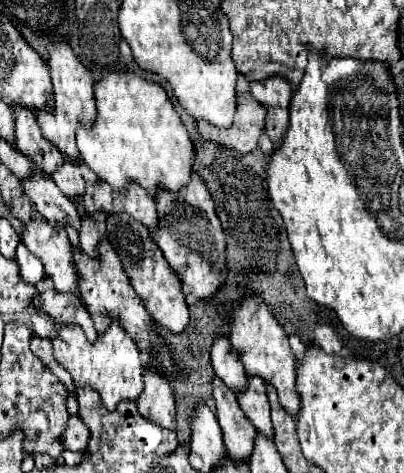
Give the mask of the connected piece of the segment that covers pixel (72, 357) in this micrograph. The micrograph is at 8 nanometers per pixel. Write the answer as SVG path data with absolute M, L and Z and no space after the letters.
M111 323L111 327L91 345L85 339L81 327L57 327L57 339L53 339L53 355L55 359L69 371L73 383L77 387L91 387L99 393L101 403L107 411L115 411L121 401L137 401L143 391L143 363L141 351L119 323Z

